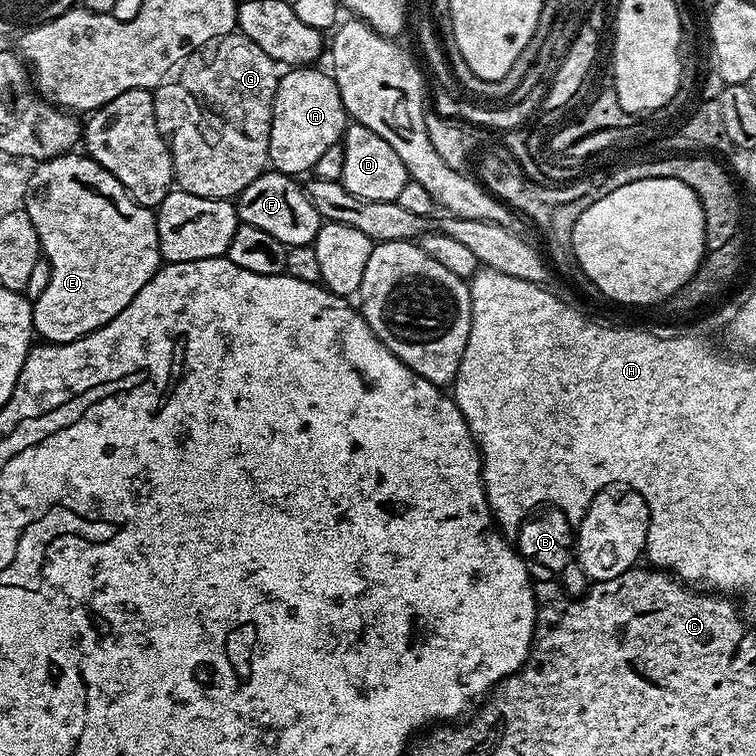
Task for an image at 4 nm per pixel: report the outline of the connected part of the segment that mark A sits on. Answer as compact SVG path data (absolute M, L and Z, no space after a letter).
M292 66L276 81L276 97L272 103L272 125L268 143L268 162L284 176L300 178L303 172L311 173L318 158L330 146L341 143L350 117L338 94L336 81L327 71L319 72L316 66Z

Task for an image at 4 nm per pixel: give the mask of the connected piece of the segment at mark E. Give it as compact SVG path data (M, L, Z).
M73 150L65 152L62 156L56 156L52 160L39 161L39 163L31 169L28 185L26 186L26 194L24 195L23 209L30 214L30 222L34 222L34 230L38 230L40 251L46 264L48 260L48 281L45 282L44 289L42 289L37 296L34 296L32 300L32 326L35 335L39 337L41 341L49 344L74 342L78 338L82 338L86 334L98 330L106 322L110 322L131 302L134 298L134 294L138 294L138 290L142 290L142 286L146 286L146 282L150 282L150 278L162 264L160 259L158 230L156 229L156 218L153 209L144 208L136 203L131 194L120 185L118 178L114 178L114 174L110 174L101 164L94 162L91 156L87 154L81 154L81 156L79 156L78 153L79 151Z

